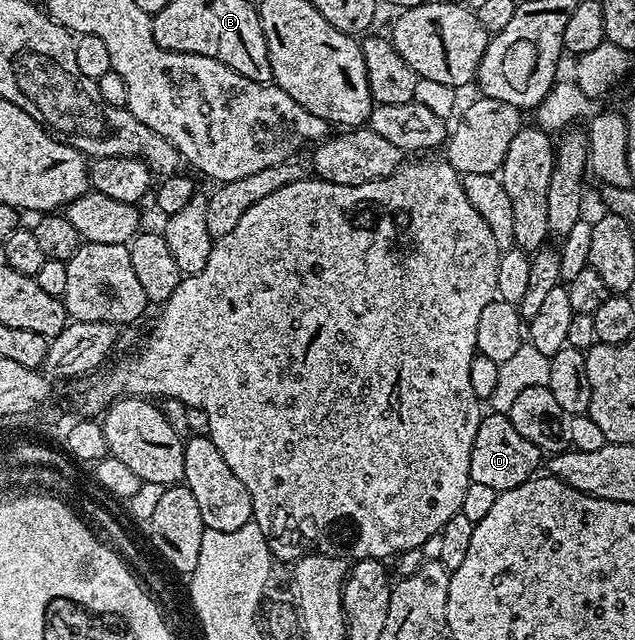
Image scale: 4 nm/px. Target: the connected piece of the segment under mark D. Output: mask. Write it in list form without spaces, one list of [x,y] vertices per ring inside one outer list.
[[[489,411],[482,416],[479,431],[475,431],[475,443],[471,443],[470,481],[483,483],[487,487],[495,487],[497,493],[502,493],[530,480],[540,470],[537,469],[540,465],[542,468],[541,449],[535,447],[535,443],[523,439],[519,431],[515,431],[515,426],[511,424],[508,415]]]

